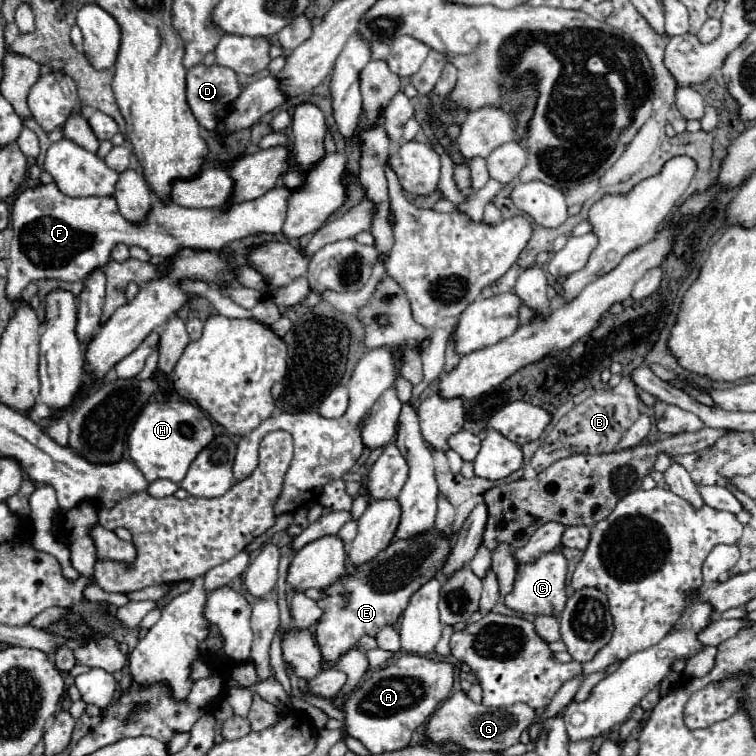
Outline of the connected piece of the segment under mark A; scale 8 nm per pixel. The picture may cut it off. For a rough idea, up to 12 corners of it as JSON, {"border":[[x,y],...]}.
{"border":[[405,653],[345,701],[347,733],[399,751],[447,699],[453,665]]}

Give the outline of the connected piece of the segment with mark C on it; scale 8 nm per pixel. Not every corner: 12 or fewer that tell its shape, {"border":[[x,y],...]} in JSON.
{"border":[[551,551],[517,563],[505,605],[559,615],[567,557]]}

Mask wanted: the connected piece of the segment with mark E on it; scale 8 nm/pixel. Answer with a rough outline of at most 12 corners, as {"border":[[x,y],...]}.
{"border":[[455,535],[397,539],[321,589],[315,641],[333,665],[395,625]]}

